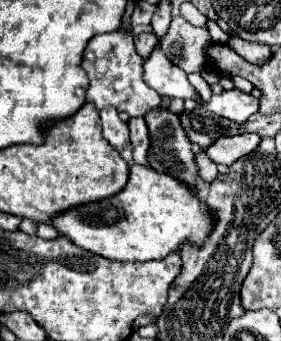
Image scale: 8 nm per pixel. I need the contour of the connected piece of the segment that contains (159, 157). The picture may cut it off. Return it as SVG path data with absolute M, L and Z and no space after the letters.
M157 106L145 114L145 122L149 128L149 138L151 138L149 154L147 154L147 162L149 162L147 166L157 170L157 172L163 172L163 174L169 174L169 176L181 180L193 194L197 194L197 186L195 186L197 162L195 162L195 154L191 150L191 142L189 142L183 126L179 122L179 114L173 114L171 110Z

